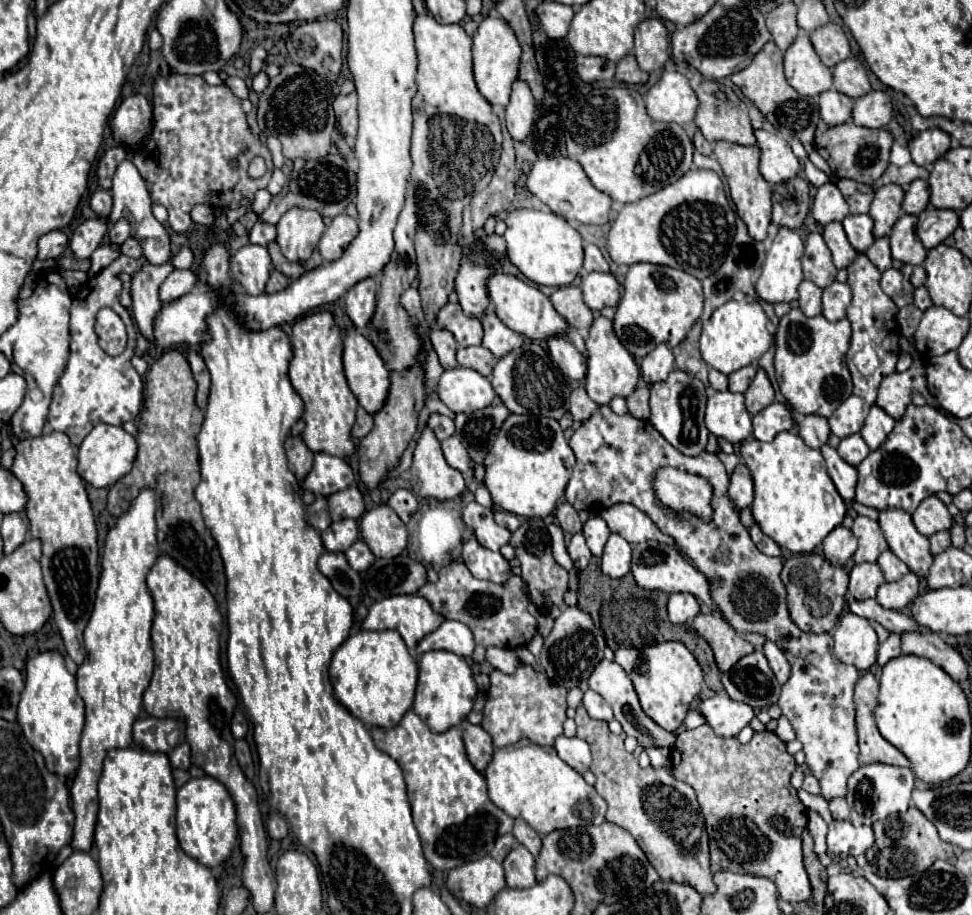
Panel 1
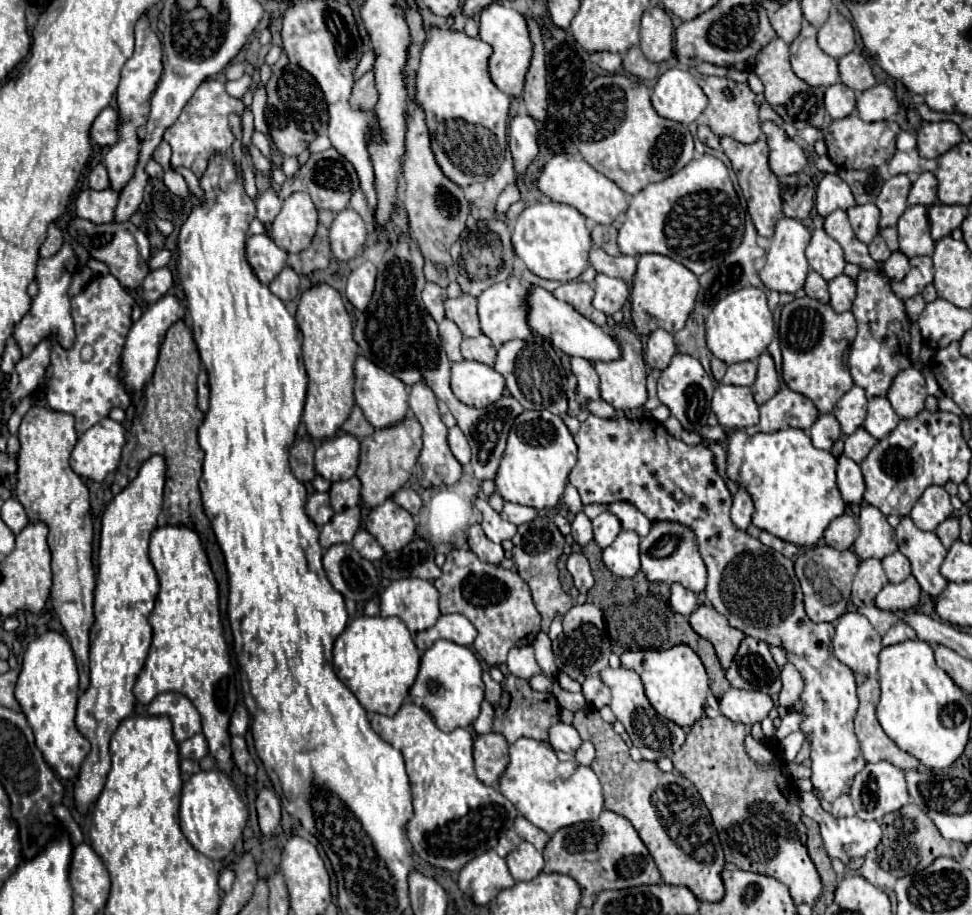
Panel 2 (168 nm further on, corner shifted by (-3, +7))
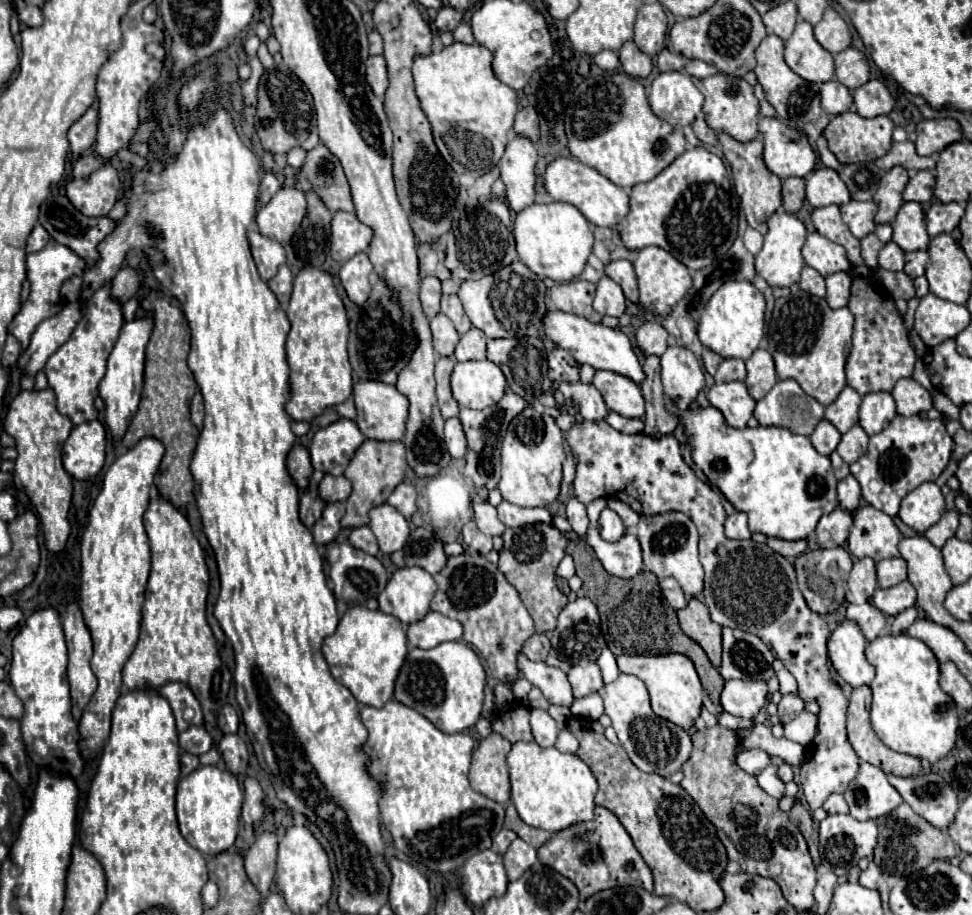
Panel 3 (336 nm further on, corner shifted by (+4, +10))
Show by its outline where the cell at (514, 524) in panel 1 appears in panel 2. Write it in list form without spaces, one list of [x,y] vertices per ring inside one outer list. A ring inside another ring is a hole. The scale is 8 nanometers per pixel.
[[[505,502],[501,516],[503,516],[505,520],[513,522],[515,526],[521,526],[521,524],[525,524],[525,522],[537,520],[537,518],[539,518],[539,510],[537,510],[537,508],[531,508],[531,506],[521,506],[521,504]]]

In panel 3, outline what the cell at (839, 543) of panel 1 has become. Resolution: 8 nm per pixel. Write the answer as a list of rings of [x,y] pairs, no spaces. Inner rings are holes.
[[[834,509],[828,515],[822,515],[816,527],[816,543],[820,547],[838,547],[844,545],[852,527],[852,513],[846,509]]]

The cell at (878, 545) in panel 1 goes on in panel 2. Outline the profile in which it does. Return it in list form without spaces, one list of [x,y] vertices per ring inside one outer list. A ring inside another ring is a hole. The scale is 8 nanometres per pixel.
[[[863,504],[861,516],[859,516],[859,528],[861,534],[853,544],[853,552],[861,558],[885,558],[897,550],[895,530],[889,526],[887,518],[879,508]]]

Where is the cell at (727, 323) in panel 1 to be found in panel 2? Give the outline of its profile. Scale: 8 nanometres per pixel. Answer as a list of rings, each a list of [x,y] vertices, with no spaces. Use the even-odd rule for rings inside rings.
[[[753,286],[731,292],[719,304],[715,304],[711,314],[707,316],[705,328],[709,350],[725,364],[757,360],[775,337],[774,319],[767,306],[767,296],[763,290]]]

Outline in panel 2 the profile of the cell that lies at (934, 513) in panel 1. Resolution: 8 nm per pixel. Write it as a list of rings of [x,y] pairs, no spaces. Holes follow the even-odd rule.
[[[929,486],[913,506],[909,518],[921,530],[935,530],[943,520],[953,514],[949,494],[943,486]]]

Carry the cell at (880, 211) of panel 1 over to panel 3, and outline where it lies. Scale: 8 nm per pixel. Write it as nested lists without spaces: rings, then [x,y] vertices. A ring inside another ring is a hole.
[[[892,167],[884,177],[880,179],[880,187],[874,195],[874,203],[878,205],[878,213],[874,221],[878,225],[882,223],[892,223],[898,209],[902,207],[902,191],[908,183],[908,173],[904,167]]]

